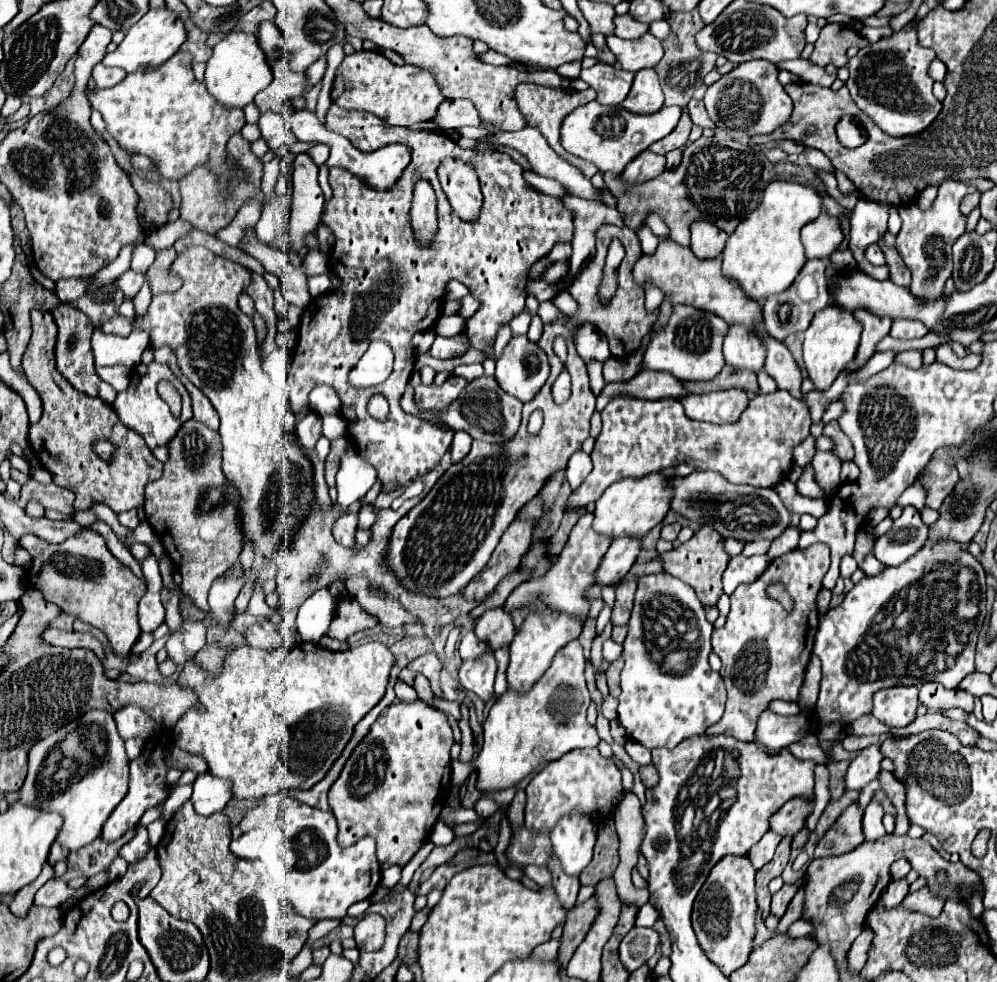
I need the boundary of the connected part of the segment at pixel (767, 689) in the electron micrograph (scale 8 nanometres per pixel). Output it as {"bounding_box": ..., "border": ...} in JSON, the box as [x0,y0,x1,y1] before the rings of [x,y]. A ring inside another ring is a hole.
{"bounding_box":[707,543,829,741],"border":[[[815,543],[807,549],[795,549],[789,551],[777,559],[771,561],[767,571],[753,583],[749,585],[739,585],[735,593],[731,595],[731,611],[727,615],[727,623],[723,629],[713,631],[713,653],[719,655],[723,667],[721,667],[721,677],[727,687],[727,707],[725,715],[719,723],[707,729],[707,735],[729,735],[735,737],[737,741],[755,741],[755,725],[759,719],[759,713],[763,713],[771,701],[781,699],[781,701],[799,701],[799,689],[805,679],[805,671],[809,665],[811,649],[813,649],[813,637],[817,633],[817,623],[819,623],[819,611],[817,611],[817,593],[821,589],[821,581],[829,569],[829,547],[823,543]],[[771,583],[783,583],[787,593],[791,593],[795,599],[795,607],[791,611],[785,611],[777,601],[767,597],[767,587]]]}

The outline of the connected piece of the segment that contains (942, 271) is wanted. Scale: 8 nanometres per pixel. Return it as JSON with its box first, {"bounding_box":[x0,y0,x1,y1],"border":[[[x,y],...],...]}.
{"bounding_box":[895,179,977,301],"border":[[[947,179],[939,185],[939,195],[929,209],[921,211],[913,203],[899,207],[903,227],[897,235],[895,249],[903,257],[907,269],[911,271],[909,289],[911,289],[911,293],[915,293],[915,297],[927,299],[927,301],[935,301],[935,297],[941,297],[943,287],[945,287],[947,279],[951,277],[951,269],[953,269],[951,247],[965,233],[965,223],[967,223],[967,219],[959,211],[959,203],[965,195],[975,193],[975,191],[977,191],[977,187],[973,187],[973,185]]]}

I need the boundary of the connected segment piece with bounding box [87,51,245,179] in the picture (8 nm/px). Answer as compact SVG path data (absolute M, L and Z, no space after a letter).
M187 51L175 53L167 65L159 65L159 69L139 69L139 73L127 75L119 85L109 89L93 89L87 91L87 99L91 109L97 109L105 121L107 133L119 143L119 147L133 155L147 155L159 163L159 173L165 179L183 179L193 167L199 163L209 163L215 173L239 173L239 169L233 167L233 163L227 159L227 141L233 133L241 131L245 125L245 117L241 109L223 109L205 89L203 83L199 83L193 77L193 55Z

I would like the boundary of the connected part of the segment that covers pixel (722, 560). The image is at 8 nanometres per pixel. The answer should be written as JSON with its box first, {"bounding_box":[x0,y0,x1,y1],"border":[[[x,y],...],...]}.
{"bounding_box":[661,525,731,607],"border":[[[703,525],[687,543],[683,543],[677,549],[661,555],[663,571],[673,575],[673,577],[679,577],[685,583],[691,583],[691,587],[695,589],[703,607],[713,607],[723,593],[721,591],[721,575],[727,569],[727,563],[731,559],[725,553],[723,543],[725,543],[725,539],[711,525]]]}

